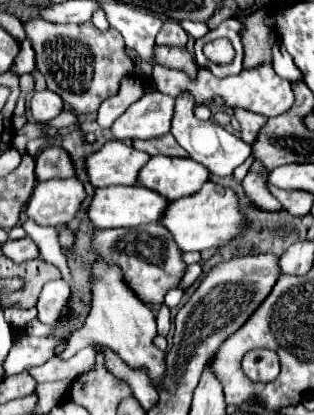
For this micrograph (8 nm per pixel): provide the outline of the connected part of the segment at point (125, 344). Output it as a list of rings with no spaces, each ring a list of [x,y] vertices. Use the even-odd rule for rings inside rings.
[[[86,261],[88,269],[88,279],[90,279],[90,313],[84,319],[82,329],[78,333],[72,333],[66,351],[58,353],[56,357],[66,361],[74,357],[82,347],[92,347],[94,343],[102,343],[110,349],[114,349],[130,367],[148,367],[150,377],[154,385],[158,385],[158,377],[162,377],[162,361],[164,361],[164,351],[156,349],[152,345],[156,337],[156,317],[152,311],[128,289],[128,283],[124,281],[122,269],[118,269],[112,263],[102,263],[102,261]]]

